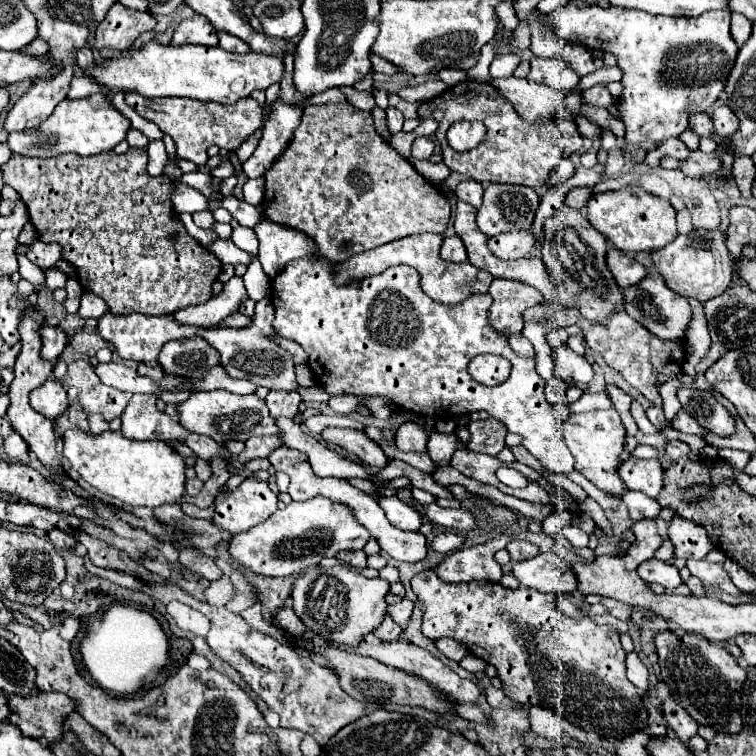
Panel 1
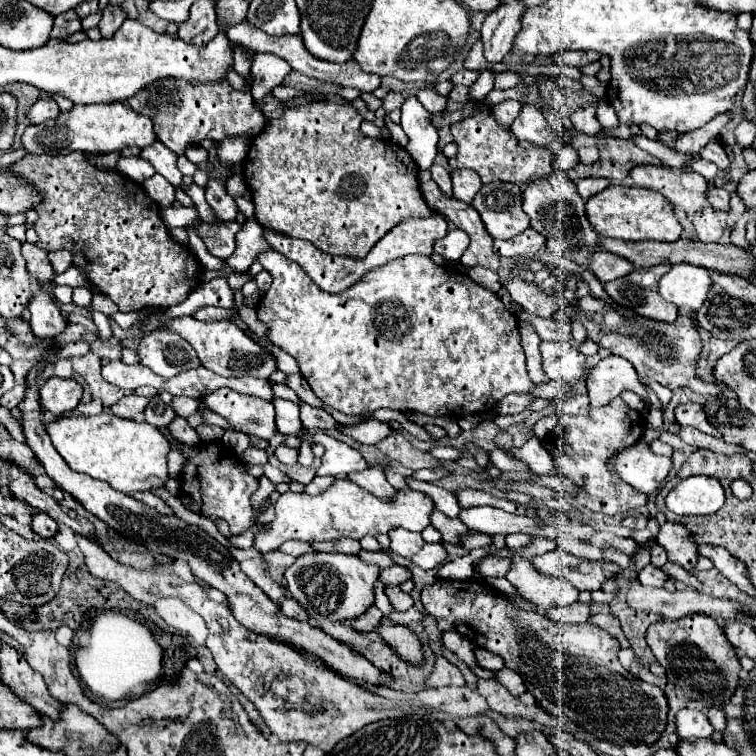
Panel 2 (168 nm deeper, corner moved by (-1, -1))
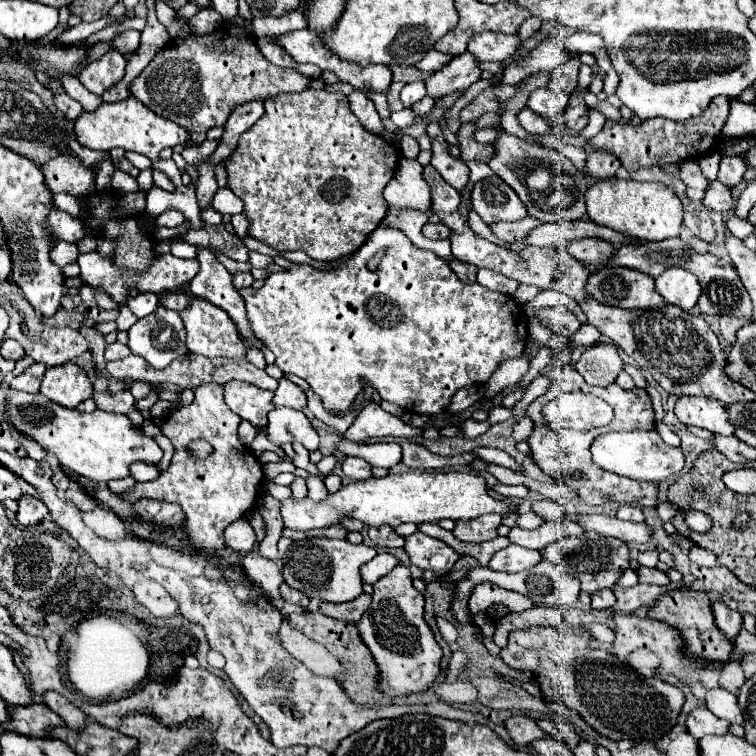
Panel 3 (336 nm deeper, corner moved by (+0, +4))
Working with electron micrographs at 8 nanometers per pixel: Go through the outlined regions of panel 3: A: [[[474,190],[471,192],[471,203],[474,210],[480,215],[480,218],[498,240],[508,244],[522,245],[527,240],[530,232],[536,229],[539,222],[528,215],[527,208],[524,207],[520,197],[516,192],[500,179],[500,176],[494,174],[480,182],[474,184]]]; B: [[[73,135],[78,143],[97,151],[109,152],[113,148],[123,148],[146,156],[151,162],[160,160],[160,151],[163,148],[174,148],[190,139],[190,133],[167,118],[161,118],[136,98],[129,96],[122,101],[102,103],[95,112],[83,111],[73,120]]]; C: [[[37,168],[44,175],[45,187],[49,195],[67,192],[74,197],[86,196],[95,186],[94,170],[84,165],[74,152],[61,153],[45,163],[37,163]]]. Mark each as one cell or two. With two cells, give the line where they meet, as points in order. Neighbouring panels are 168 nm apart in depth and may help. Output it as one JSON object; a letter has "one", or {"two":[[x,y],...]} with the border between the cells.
{"A":{"two":[[528,216],[515,221],[495,222],[491,227]]},"B":"one","C":"one"}

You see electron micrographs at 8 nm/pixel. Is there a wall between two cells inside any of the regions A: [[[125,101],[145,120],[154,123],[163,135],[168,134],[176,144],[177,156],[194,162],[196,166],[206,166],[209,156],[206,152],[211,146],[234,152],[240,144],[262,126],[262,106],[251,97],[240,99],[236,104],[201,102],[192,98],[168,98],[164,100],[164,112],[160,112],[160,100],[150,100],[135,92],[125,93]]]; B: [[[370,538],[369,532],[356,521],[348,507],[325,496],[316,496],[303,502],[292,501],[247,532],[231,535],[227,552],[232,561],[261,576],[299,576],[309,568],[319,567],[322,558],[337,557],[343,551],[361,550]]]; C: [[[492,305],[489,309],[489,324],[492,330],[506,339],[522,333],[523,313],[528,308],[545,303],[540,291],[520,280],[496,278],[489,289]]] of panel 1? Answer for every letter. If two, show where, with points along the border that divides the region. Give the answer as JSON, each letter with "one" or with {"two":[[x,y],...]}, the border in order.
{"A":"one","B":"one","C":"one"}

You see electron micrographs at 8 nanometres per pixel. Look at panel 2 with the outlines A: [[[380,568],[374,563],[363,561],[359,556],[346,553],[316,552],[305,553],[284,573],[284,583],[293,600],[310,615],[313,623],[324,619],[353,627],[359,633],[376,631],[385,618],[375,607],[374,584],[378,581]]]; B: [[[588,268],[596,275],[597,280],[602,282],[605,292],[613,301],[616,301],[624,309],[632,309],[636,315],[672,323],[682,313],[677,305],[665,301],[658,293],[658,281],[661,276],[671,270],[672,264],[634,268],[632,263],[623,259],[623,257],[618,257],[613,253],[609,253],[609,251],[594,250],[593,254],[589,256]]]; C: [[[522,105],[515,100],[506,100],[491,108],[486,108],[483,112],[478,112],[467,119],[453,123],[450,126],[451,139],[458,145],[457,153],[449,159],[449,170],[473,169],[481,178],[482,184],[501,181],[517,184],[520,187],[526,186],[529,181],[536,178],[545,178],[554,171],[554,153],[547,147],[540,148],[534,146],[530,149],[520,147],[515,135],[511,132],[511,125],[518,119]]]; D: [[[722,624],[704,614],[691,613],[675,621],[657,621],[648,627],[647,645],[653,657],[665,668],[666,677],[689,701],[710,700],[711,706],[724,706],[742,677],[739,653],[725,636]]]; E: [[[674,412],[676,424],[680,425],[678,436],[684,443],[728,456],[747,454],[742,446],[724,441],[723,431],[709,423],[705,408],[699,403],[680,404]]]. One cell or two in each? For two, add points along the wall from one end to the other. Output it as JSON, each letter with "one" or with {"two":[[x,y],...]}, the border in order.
{"A":{"two":[[373,604],[358,616],[343,622]]},"B":{"two":[[634,268],[626,274],[603,284]]},"C":{"two":[[491,108],[490,111],[495,120],[509,128]]},"D":"one","E":{"two":[[680,426],[690,425],[706,434],[722,437]]}}

